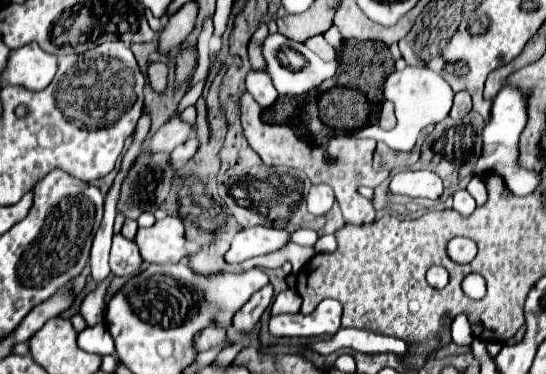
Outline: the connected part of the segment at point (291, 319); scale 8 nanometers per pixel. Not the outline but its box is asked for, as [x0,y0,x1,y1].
[270,308,342,336]

